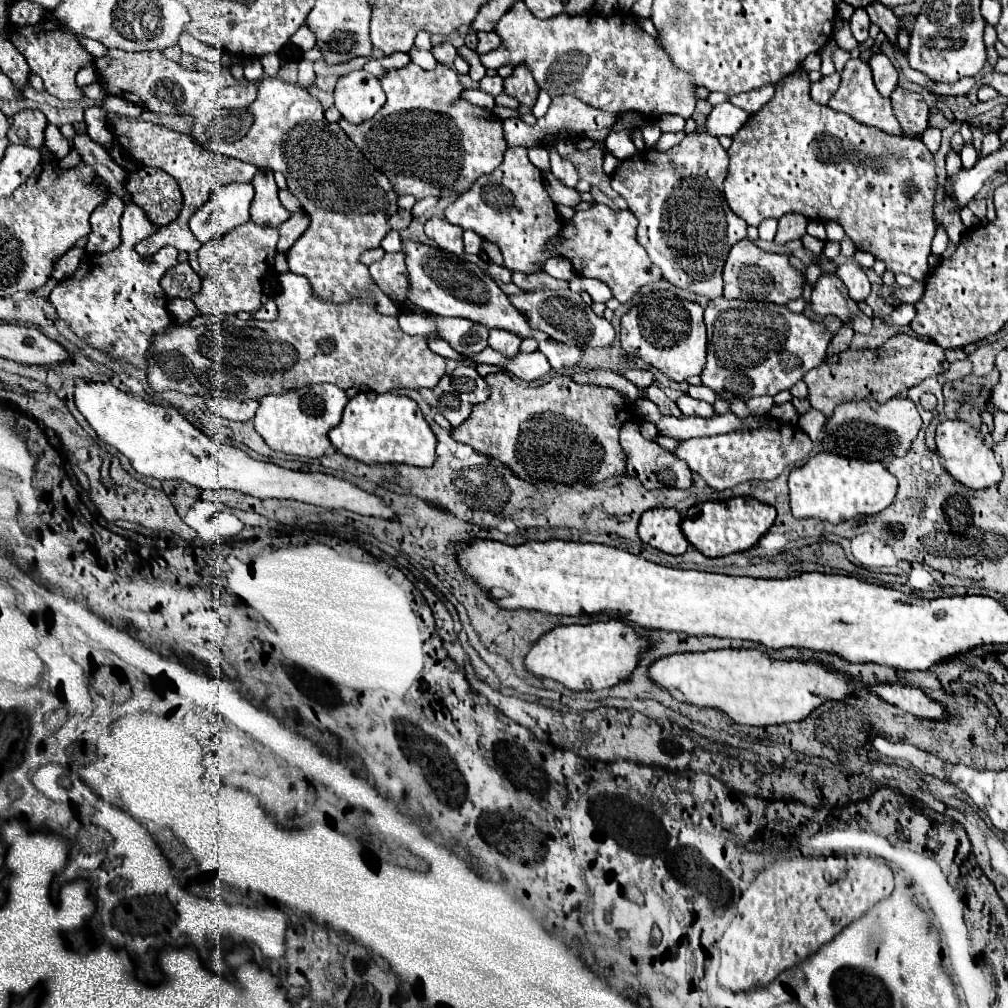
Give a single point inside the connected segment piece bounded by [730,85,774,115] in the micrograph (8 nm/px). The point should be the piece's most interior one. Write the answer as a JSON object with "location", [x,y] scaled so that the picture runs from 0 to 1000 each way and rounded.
{"location":[746,100]}

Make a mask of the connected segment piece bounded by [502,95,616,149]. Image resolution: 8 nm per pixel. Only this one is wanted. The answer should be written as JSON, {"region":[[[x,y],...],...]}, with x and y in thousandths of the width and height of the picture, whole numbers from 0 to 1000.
{"region":[[[554,94],[548,98],[546,102],[546,108],[540,116],[536,116],[532,120],[532,124],[522,124],[516,116],[506,116],[502,120],[498,120],[500,128],[502,128],[502,142],[504,146],[532,146],[532,144],[546,144],[554,138],[569,138],[573,134],[579,134],[581,130],[593,130],[593,128],[605,128],[611,120],[611,114],[609,112],[603,112],[603,110],[597,110],[597,108],[591,108],[591,106],[585,106],[581,102],[577,102],[573,96],[569,94]]]}

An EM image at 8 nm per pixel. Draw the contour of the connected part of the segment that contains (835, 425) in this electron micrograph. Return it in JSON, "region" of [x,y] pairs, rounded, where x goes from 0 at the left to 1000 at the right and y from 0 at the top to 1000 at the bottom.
{"region":[[[885,394],[881,400],[869,400],[865,396],[857,396],[857,398],[843,398],[843,400],[835,400],[827,406],[825,414],[819,418],[819,432],[813,438],[815,445],[827,451],[835,451],[835,453],[843,453],[843,455],[855,455],[855,457],[883,457],[885,453],[895,453],[899,451],[899,447],[903,445],[905,436],[911,432],[915,422],[915,416],[911,412],[909,402],[903,396],[897,394]]]}

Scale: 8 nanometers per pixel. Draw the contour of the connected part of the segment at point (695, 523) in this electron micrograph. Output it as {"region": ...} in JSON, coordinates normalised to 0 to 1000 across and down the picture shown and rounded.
{"region":[[[728,493],[722,497],[700,497],[685,503],[677,515],[677,529],[685,541],[688,541],[700,553],[718,553],[732,547],[740,547],[752,539],[752,535],[766,523],[770,505],[758,501],[746,493]]]}

